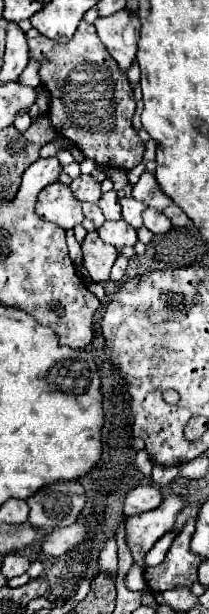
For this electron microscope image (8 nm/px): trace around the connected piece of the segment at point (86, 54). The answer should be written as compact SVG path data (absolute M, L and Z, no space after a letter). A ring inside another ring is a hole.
M80 22L74 38L66 44L54 42L46 36L28 38L30 56L40 62L40 78L50 92L48 118L56 132L68 138L82 154L94 160L100 168L118 168L130 172L142 162L144 142L132 128L134 94L126 72L110 60L106 48L98 40L94 26ZM96 96L96 98L94 98Z

